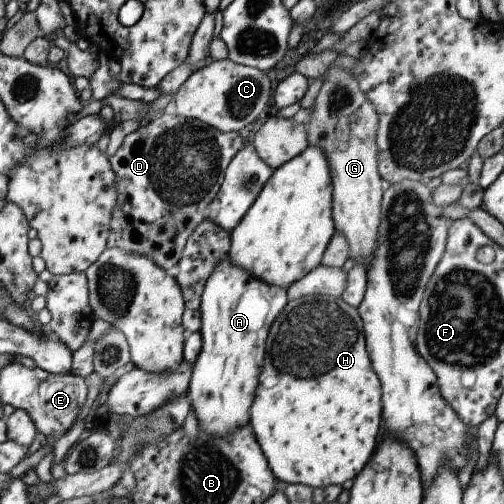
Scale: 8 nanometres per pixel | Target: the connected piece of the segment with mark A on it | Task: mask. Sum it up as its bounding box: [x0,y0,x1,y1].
[186,256,287,437]

